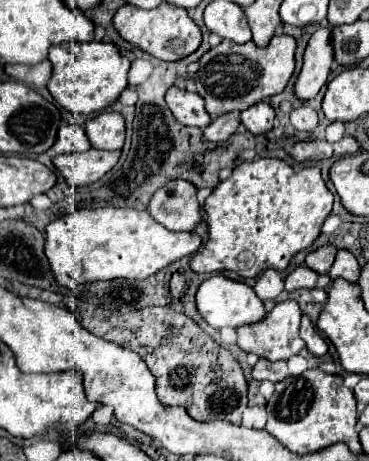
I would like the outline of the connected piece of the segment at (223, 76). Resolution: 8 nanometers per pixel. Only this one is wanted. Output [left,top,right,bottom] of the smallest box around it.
[194,36,296,118]

